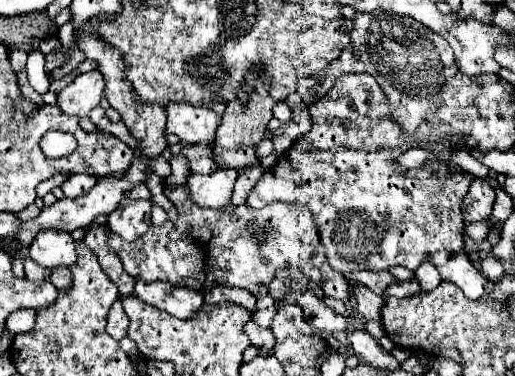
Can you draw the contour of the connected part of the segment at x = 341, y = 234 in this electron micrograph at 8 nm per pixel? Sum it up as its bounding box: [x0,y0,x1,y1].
[247,73,493,299]

